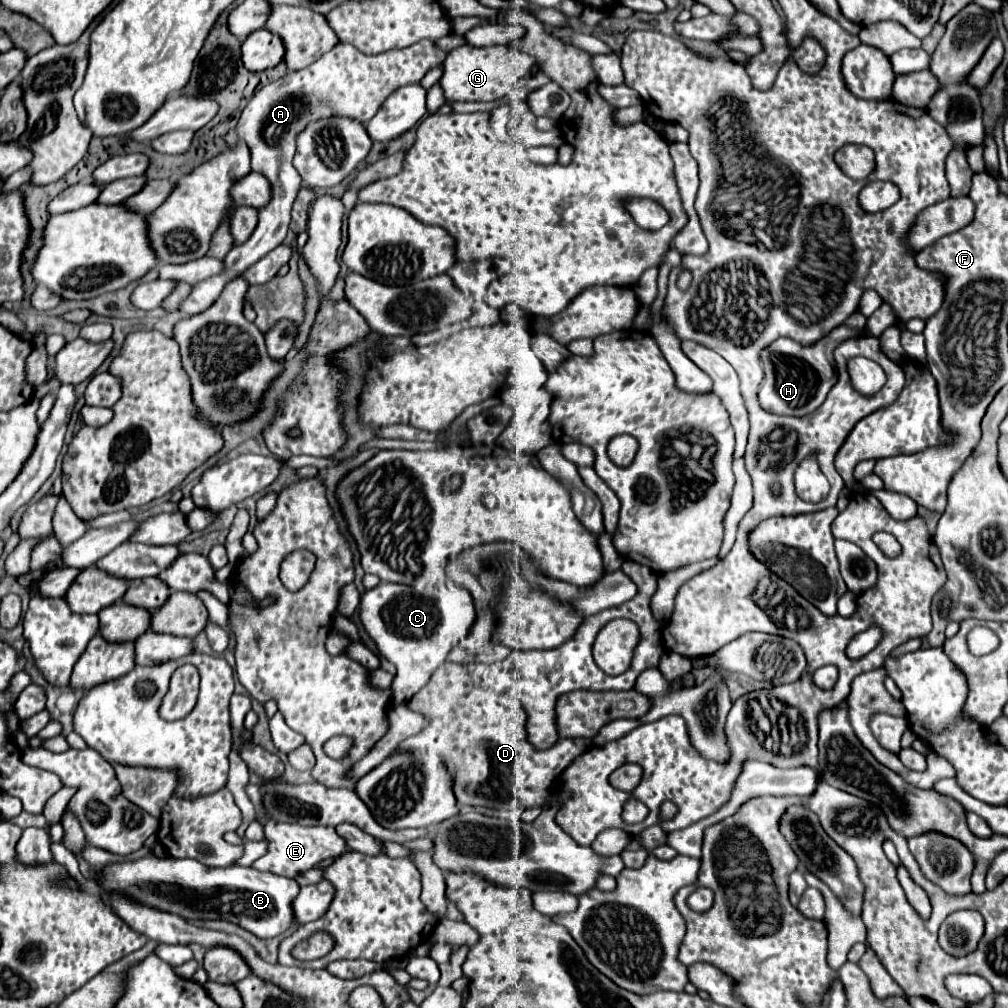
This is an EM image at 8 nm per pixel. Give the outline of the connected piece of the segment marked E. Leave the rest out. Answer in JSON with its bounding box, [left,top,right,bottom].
[253,814,347,878]

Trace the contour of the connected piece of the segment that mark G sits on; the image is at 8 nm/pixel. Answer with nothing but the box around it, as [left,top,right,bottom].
[439,46,535,102]

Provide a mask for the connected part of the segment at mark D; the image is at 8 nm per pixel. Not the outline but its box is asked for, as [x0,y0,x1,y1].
[399,662,591,810]

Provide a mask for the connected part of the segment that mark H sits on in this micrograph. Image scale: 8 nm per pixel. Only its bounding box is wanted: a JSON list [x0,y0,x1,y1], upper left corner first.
[759,326,861,416]

